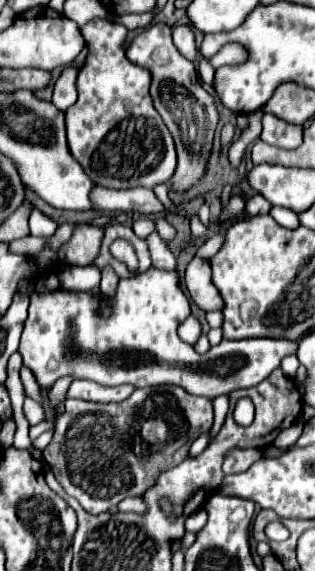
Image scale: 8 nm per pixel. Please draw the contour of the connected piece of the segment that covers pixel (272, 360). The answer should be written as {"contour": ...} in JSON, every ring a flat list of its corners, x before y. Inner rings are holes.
{"contour":[[153,266,145,272,135,270,135,276,131,278,121,278,113,298,105,298,99,288,91,292,59,288,49,294,31,294,29,316,25,320,19,354,23,356,23,364,33,370,41,390,49,390,51,386,47,384,53,384,63,376,71,376,73,380,93,380,101,386,131,384,135,388,145,388,173,384,181,386,189,394,215,398,229,394,235,388,247,388,263,382,285,356,297,350,297,342,287,342,285,338,247,338,221,340,219,346,211,346,209,352,197,354,191,344,185,344,177,336,179,322,185,320,185,314,191,314,191,310,189,300,179,286,177,270,169,272],[105,308,109,308,109,316,103,316]]}

